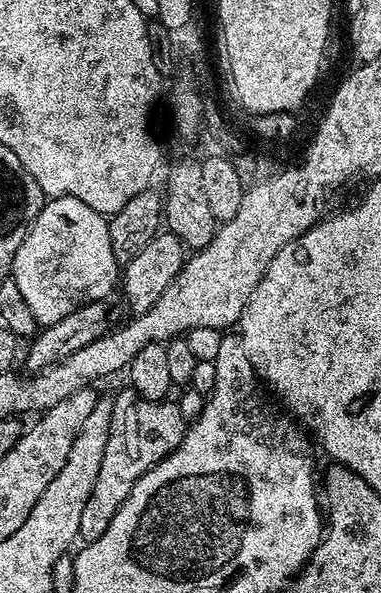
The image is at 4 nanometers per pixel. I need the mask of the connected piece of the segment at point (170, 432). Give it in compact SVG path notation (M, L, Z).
M133 389L126 390L114 396L113 421L109 425L109 445L105 445L105 457L101 457L101 473L97 473L97 485L93 485L89 501L85 501L85 513L81 517L79 533L87 541L96 539L104 529L101 519L99 523L99 515L108 514L107 479L113 478L114 475L131 475L130 477L144 475L154 463L183 444L183 435L189 426L188 420L181 415L178 402L162 399L149 401Z

